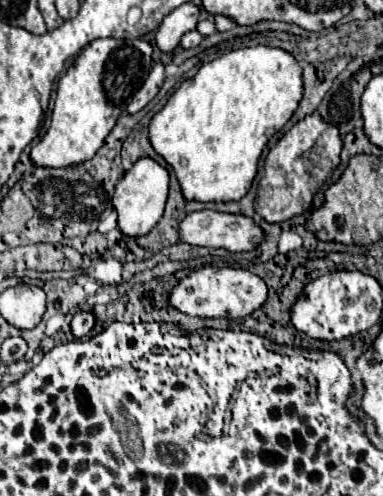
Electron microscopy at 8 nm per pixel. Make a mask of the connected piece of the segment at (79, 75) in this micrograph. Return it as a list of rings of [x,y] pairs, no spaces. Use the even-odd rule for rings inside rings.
[[[102,38],[90,42],[58,80],[52,122],[44,138],[32,146],[32,162],[38,166],[62,168],[90,160],[104,144],[104,138],[116,124],[118,116],[126,110],[132,96],[138,92],[138,88],[142,88],[154,66],[152,52],[152,44],[142,38]]]

